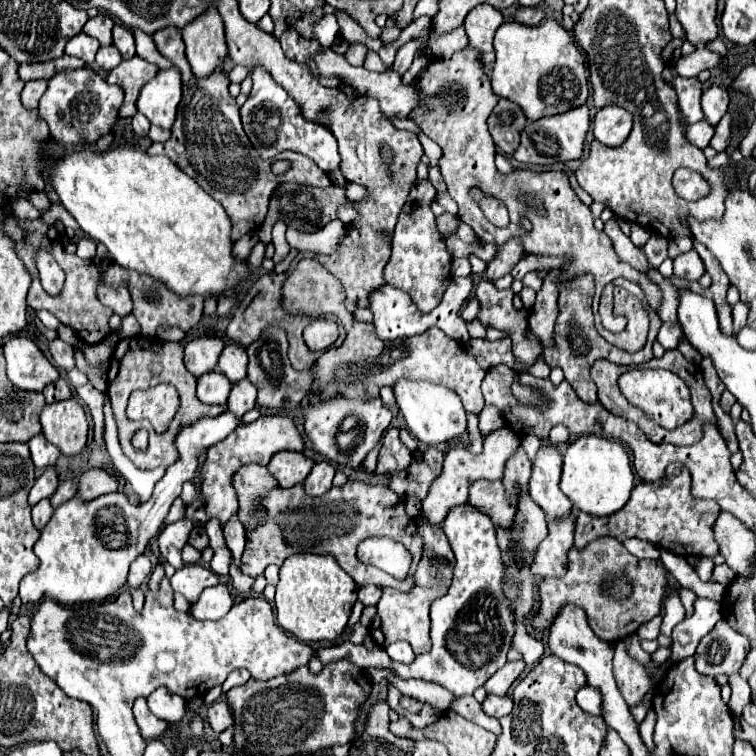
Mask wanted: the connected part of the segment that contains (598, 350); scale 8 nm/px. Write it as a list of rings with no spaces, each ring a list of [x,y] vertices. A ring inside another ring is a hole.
[[[575,276],[569,282],[559,284],[559,316],[555,324],[555,344],[543,348],[543,360],[553,368],[559,366],[565,374],[565,380],[571,384],[571,388],[577,392],[577,396],[587,402],[597,402],[597,386],[589,376],[591,364],[597,362],[597,358],[611,358],[611,350],[619,350],[607,340],[603,340],[595,326],[593,326],[593,312],[591,312],[591,298],[593,298],[593,276]]]

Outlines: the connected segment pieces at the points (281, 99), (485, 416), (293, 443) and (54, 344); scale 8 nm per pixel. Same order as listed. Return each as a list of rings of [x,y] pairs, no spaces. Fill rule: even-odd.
[[[255,68],[251,72],[251,78],[253,78],[253,90],[247,102],[241,106],[241,120],[243,120],[245,134],[249,136],[257,154],[263,160],[273,160],[279,152],[293,150],[315,160],[315,164],[325,172],[339,168],[341,158],[337,152],[335,136],[325,126],[307,122],[301,116],[301,110],[293,102],[293,98],[263,68]]]
[[[485,406],[477,416],[479,416],[479,430],[483,436],[505,426],[505,420],[501,420],[501,412],[497,412],[497,408]]]
[[[261,416],[253,424],[241,424],[225,440],[213,444],[209,448],[207,462],[203,466],[203,490],[201,492],[207,496],[207,516],[219,516],[223,522],[227,522],[229,516],[235,514],[239,508],[237,494],[231,486],[233,472],[249,462],[266,466],[271,456],[281,450],[303,452],[303,438],[287,416]]]
[[[55,338],[49,342],[49,352],[51,352],[51,358],[53,358],[53,364],[57,368],[63,368],[63,370],[71,370],[75,366],[75,358],[73,358],[73,348],[69,344],[65,344],[63,340]]]

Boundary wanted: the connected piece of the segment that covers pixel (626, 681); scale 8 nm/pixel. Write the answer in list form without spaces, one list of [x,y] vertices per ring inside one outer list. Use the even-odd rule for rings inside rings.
[[[623,640],[614,646],[613,670],[619,690],[629,706],[635,706],[647,690],[651,690],[651,680],[643,664],[627,654],[627,644]]]

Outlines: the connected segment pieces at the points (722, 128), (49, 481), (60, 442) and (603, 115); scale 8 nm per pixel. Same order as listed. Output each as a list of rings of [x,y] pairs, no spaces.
[[[729,114],[723,116],[723,120],[715,126],[715,136],[711,140],[711,148],[715,148],[717,152],[723,152],[727,146],[729,146],[729,140],[731,140],[731,124],[733,124],[733,118]]]
[[[49,466],[39,478],[37,478],[37,482],[33,484],[33,488],[31,488],[31,492],[29,492],[29,504],[31,506],[35,506],[39,500],[43,500],[43,498],[51,498],[51,494],[57,490],[57,472],[55,472],[55,468],[53,466]]]
[[[75,398],[47,404],[41,412],[41,426],[47,442],[57,446],[63,454],[73,456],[85,448],[87,418]]]
[[[605,106],[593,118],[593,134],[605,146],[621,146],[631,132],[631,114],[621,106]]]

